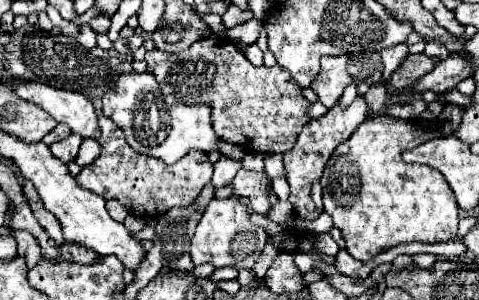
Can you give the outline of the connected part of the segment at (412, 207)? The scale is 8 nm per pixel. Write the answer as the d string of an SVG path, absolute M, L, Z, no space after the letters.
M379 115L379 117L365 119L355 129L355 133L335 149L321 177L323 205L325 205L325 211L333 217L335 227L341 229L345 239L345 249L349 251L351 257L359 261L369 261L377 253L401 243L413 243L413 241L441 243L441 241L453 241L457 237L459 205L445 177L432 167L407 165L401 159L405 145L419 145L435 135L439 135L437 129L423 129L415 121L411 123L391 115Z

